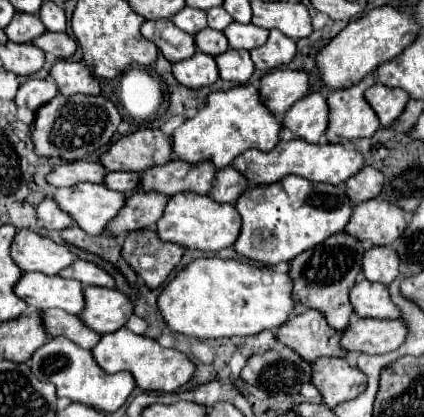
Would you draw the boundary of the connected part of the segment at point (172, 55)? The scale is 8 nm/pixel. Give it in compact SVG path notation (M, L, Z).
M146 21L142 35L152 41L170 63L184 61L196 51L194 37L172 25L172 21Z

